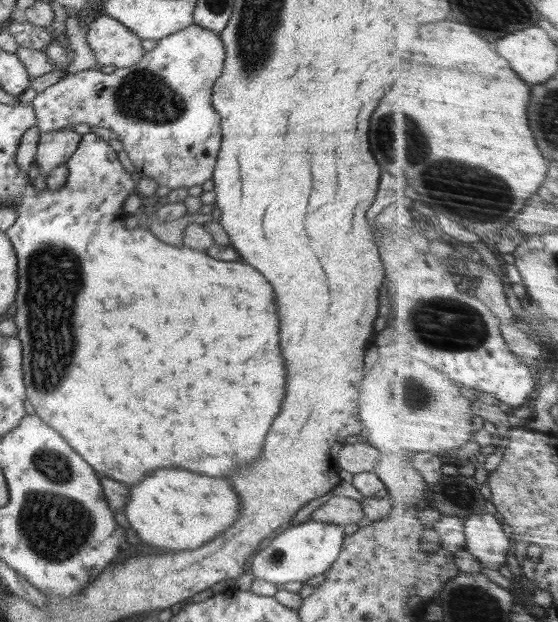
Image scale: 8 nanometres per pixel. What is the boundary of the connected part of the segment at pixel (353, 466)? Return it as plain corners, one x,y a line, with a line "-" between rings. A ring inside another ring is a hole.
361,441
356,444
345,444
338,454
338,466
347,473
374,472
382,452

